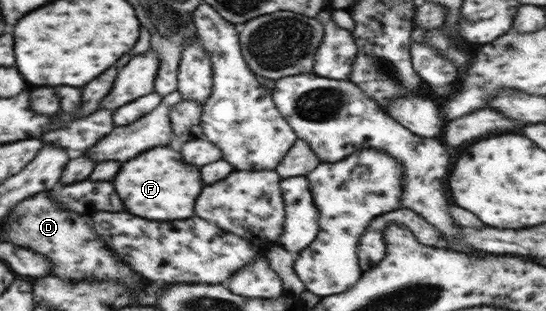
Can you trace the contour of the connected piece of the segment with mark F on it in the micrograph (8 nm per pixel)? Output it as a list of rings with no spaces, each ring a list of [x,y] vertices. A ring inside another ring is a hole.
[[[154,147],[152,151],[144,151],[128,163],[122,163],[122,169],[114,177],[114,187],[124,201],[126,211],[132,215],[150,221],[174,221],[194,215],[194,203],[204,183],[200,179],[200,169],[184,163],[178,151],[172,151],[170,147]]]

